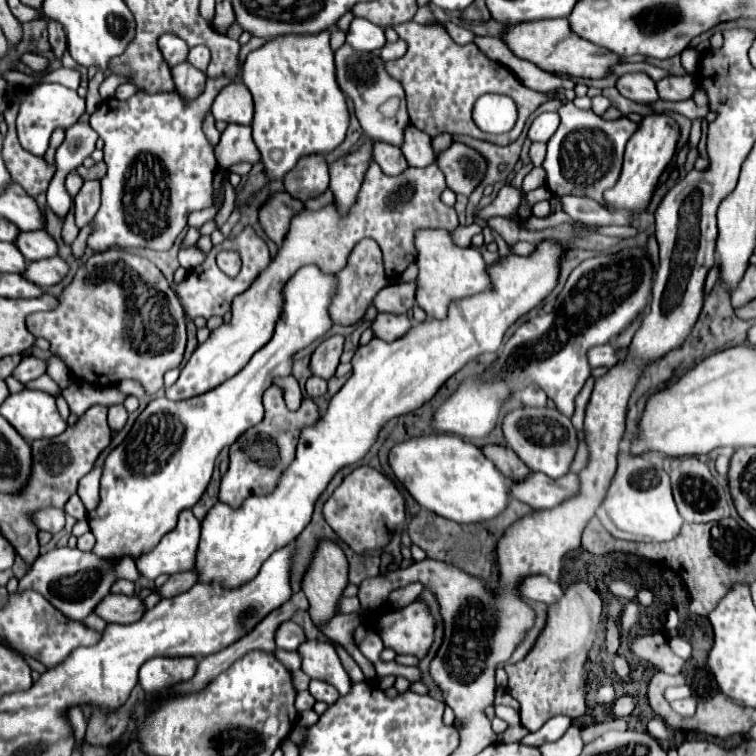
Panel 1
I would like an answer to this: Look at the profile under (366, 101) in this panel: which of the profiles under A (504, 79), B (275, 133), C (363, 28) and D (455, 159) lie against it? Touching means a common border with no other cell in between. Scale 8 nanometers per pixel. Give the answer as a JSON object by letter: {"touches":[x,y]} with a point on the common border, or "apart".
{"A":{"touches":[402,87]},"B":{"touches":[335,76]},"C":{"touches":[357,49]},"D":"apart"}

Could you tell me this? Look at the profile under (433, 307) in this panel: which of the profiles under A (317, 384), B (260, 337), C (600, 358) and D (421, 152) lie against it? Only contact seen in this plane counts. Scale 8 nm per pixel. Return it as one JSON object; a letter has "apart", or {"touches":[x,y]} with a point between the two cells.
{"A":"apart","B":{"touches":[425,228]},"C":"apart","D":"apart"}

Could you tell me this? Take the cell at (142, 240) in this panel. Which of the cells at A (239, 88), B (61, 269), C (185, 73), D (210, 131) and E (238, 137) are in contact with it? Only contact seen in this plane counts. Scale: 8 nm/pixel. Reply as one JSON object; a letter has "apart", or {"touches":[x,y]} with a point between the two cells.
{"A":{"touches":[219,92]},"B":"apart","C":{"touches":[195,97]},"D":{"touches":[203,129]},"E":{"touches":[214,156]}}

